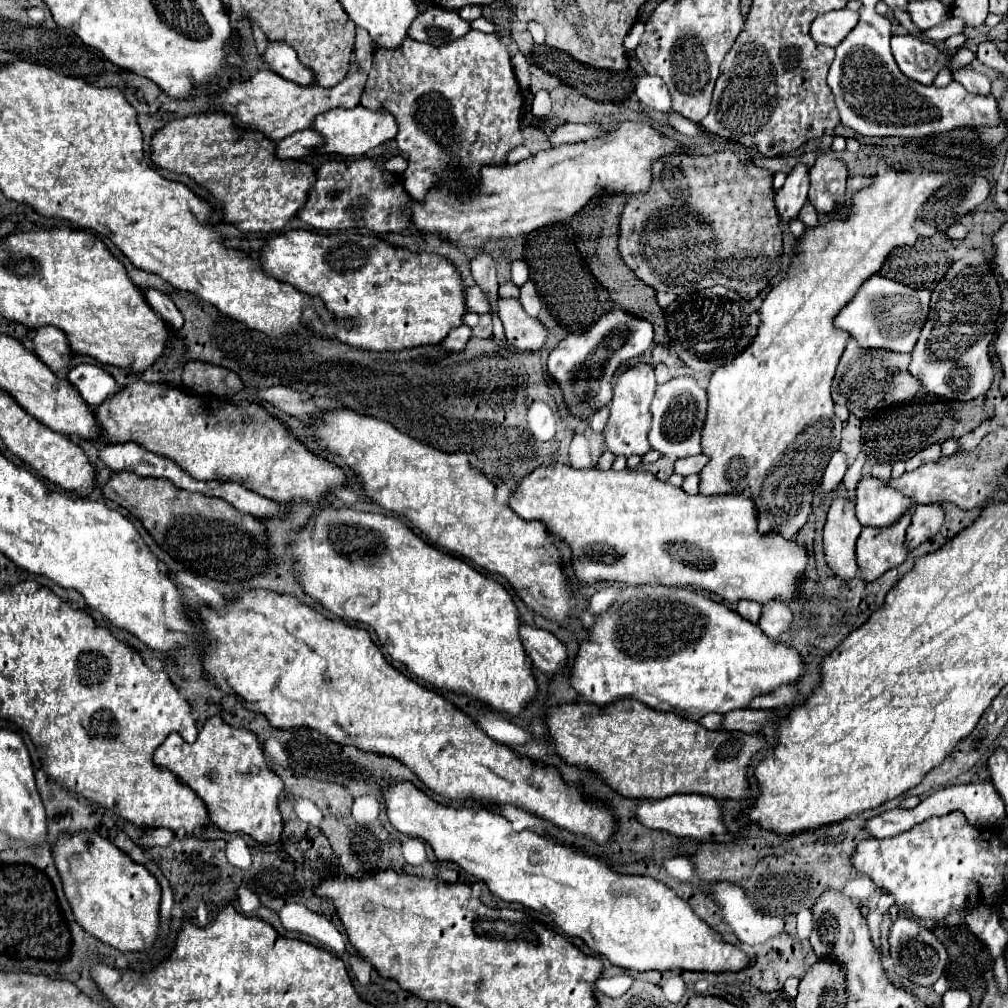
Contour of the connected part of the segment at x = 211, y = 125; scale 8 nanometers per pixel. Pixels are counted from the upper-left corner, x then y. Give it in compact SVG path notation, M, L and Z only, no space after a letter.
M201 113L169 121L151 139L151 161L155 161L155 165L161 169L193 177L221 203L223 221L233 223L239 231L245 233L281 229L305 205L309 187L315 183L315 171L311 165L293 159L279 159L271 139L253 129L233 127L233 117L227 113Z

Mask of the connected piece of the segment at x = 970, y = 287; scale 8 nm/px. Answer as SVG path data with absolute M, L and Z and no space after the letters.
M979 249L967 251L965 257L953 263L931 293L929 317L913 347L909 373L919 379L929 393L949 401L971 401L983 397L995 375L989 345L1001 317L999 307L999 285L989 271L985 255Z

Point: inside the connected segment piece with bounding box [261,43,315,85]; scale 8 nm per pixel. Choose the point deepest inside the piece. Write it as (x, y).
(280, 57)

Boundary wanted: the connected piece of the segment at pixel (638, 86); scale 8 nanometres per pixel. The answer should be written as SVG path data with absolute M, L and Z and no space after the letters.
M641 75L635 83L635 95L639 101L651 109L669 113L671 111L671 97L661 77L653 75Z

